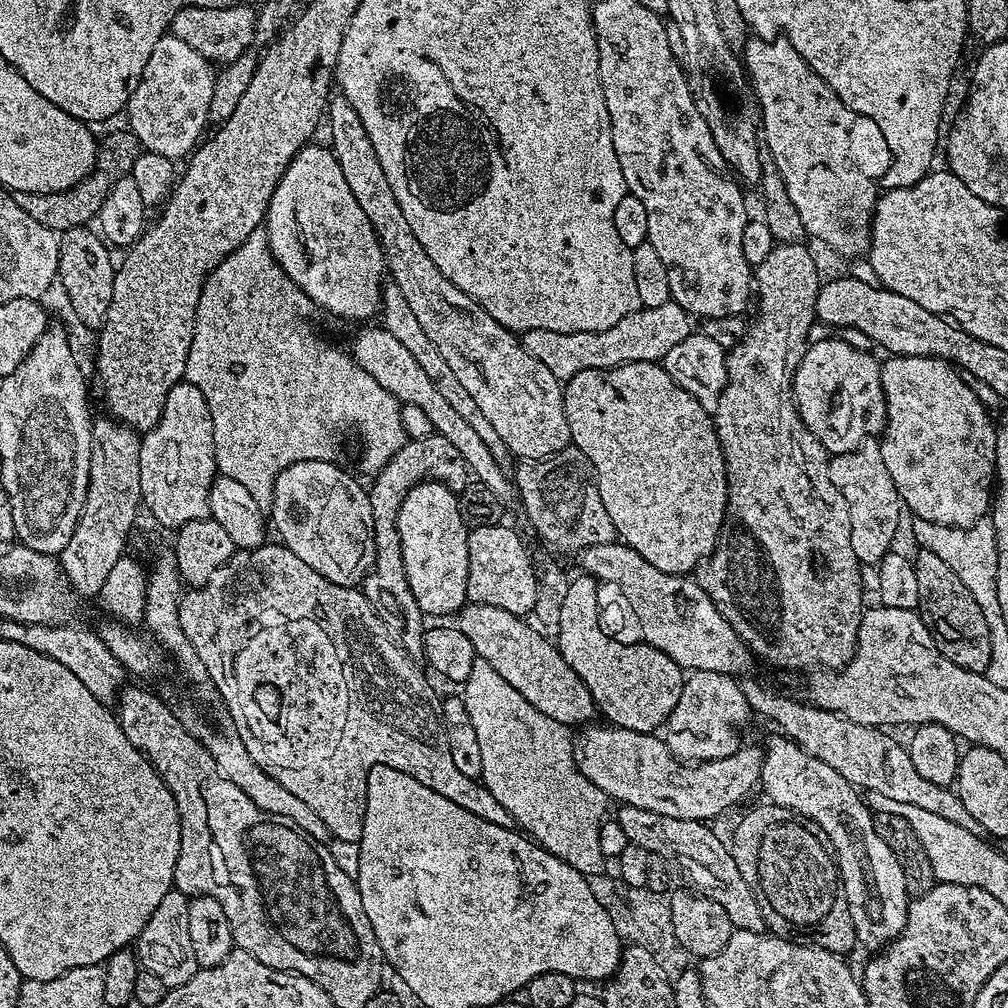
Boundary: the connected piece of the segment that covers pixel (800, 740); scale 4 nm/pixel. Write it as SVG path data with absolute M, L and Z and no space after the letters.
M743 679L740 685L753 713L776 723L780 727L777 729L789 740L796 741L803 752L834 766L834 770L838 770L838 774L842 774L842 778L846 778L846 782L850 782L853 788L894 798L894 802L922 806L922 810L930 810L930 814L939 814L949 822L958 822L958 826L966 830L975 833L981 831L978 822L966 812L957 793L951 787L943 788L934 786L934 782L926 782L926 778L914 770L914 762L910 762L907 747L901 741L899 744L894 737L887 736L884 728L871 728L850 722L845 716L814 708L803 699L794 700L790 696L766 690L758 681L748 679Z

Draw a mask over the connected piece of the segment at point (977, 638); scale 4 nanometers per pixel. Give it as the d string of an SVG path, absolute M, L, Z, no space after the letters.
M920 548L917 553L914 556L914 574L918 578L918 611L926 630L930 630L930 638L934 638L934 646L938 646L938 650L942 650L942 654L950 658L954 666L962 666L971 672L987 673L990 662L990 626L986 626L986 614L982 614L982 606L974 602L974 594L970 594L970 590L962 586L958 574L954 574L954 570L950 570L950 566L946 566L946 562L938 558L938 554L925 548Z

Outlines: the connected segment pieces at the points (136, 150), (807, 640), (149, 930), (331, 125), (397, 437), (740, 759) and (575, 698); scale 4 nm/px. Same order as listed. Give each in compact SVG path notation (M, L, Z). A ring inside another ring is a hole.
M131 130L125 131L124 141L121 142L120 148L116 148L112 152L112 160L101 159L92 169L89 179L81 180L80 183L64 192L51 192L50 194L14 192L11 193L12 198L35 221L56 233L63 234L69 232L71 228L83 228L95 221L96 216L102 210L102 202L106 202L106 194L110 190L110 186L114 186L116 179L125 175L134 166L141 151L138 138Z
M777 243L766 254L766 259L754 268L754 312L756 317L747 325L747 332L740 341L732 348L727 349L728 353L728 381L722 390L722 398L718 398L718 406L714 413L714 423L718 442L722 446L722 454L728 471L728 505L724 511L724 521L720 527L720 536L716 539L716 549L712 555L695 569L694 579L700 583L702 590L714 602L718 614L734 626L734 630L742 638L742 642L748 645L749 652L757 661L765 660L776 668L812 668L811 670L839 670L847 664L848 659L856 649L858 638L858 626L860 618L866 611L864 604L864 580L860 577L862 565L854 554L854 546L850 546L850 510L846 506L846 498L830 482L830 470L828 462L830 454L818 442L818 438L802 422L800 412L796 408L796 400L792 396L792 379L796 377L798 366L806 354L812 332L812 324L817 323L816 303L822 277L812 252L807 248L807 243L782 244Z
M175 890L168 892L166 898L158 902L154 914L150 914L150 922L146 922L134 941L134 951L141 969L162 978L168 989L182 986L182 982L190 982L198 967L190 943L188 902L189 897L182 893Z
M336 94L328 101L326 109L326 128L332 135L330 147L336 156L338 166L342 166L342 178L350 185L350 190L362 206L362 214L370 218L370 226L374 226L374 234L384 251L384 262L387 275L391 283L402 290L402 298L410 305L414 318L418 318L418 326L426 333L426 338L438 346L438 354L446 358L450 370L458 377L458 382L469 392L470 398L482 410L482 414L494 426L498 438L506 442L509 453L520 460L541 460L547 456L558 454L564 448L572 444L570 426L566 422L566 410L564 409L564 390L562 381L554 378L534 354L530 354L524 348L521 337L511 332L509 328L502 327L470 294L458 290L438 266L422 250L422 242L414 238L414 230L410 230L410 222L406 222L406 214L402 214L402 206L398 206L398 198L394 198L394 190L390 190L390 182L386 174L382 174L382 162L378 162L378 154L374 154L374 142L366 134L366 126L362 126L362 118L358 118L358 110L350 106L350 102L342 94Z
M264 230L251 232L238 246L236 250L230 253L220 265L207 276L202 286L200 301L196 307L196 336L190 346L190 354L186 358L186 370L184 371L187 383L198 386L202 390L202 398L206 398L206 406L212 415L212 425L214 426L214 454L216 455L216 467L219 475L234 478L234 482L242 482L246 490L250 490L250 495L254 497L254 502L258 506L267 509L272 502L274 494L274 482L286 466L294 462L303 460L331 460L336 457L336 428L357 428L360 436L364 439L364 453L360 456L360 464L368 471L368 474L375 474L394 458L394 454L404 445L406 435L403 428L403 418L401 416L401 403L394 399L366 370L362 370L356 365L355 360L347 351L339 352L336 348L331 348L324 340L315 340L312 332L308 329L306 321L300 317L300 311L304 307L309 307L310 301L307 294L293 280L287 276L276 259L272 256L272 251L268 249L268 233Z
M604 722L593 723L581 732L584 733L574 740L580 773L594 782L609 801L654 810L654 814L666 814L666 818L712 822L760 783L764 754L759 747L742 746L732 756L693 764L677 760L663 739L650 732L635 732Z
M471 602L465 603L454 616L454 627L470 638L470 646L474 646L477 657L490 662L490 666L498 670L498 675L506 678L506 682L510 682L510 686L514 686L534 710L546 714L546 718L554 718L554 722L569 726L584 726L595 721L598 709L588 687L580 681L570 662L562 658L559 647L549 637L548 641L538 629L531 628L528 622L525 617L510 614L510 610Z

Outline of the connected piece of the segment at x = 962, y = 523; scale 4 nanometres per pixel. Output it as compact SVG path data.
M889 355L880 365L882 390L888 411L888 422L884 426L882 439L878 447L882 454L882 462L886 462L886 470L890 470L890 478L894 478L894 486L898 490L903 507L913 513L915 519L934 522L942 526L968 528L974 522L985 519L989 515L990 505L994 499L994 481L996 478L996 424L988 417L982 401L976 397L977 389L953 365L946 360L935 360L932 356L893 356Z

